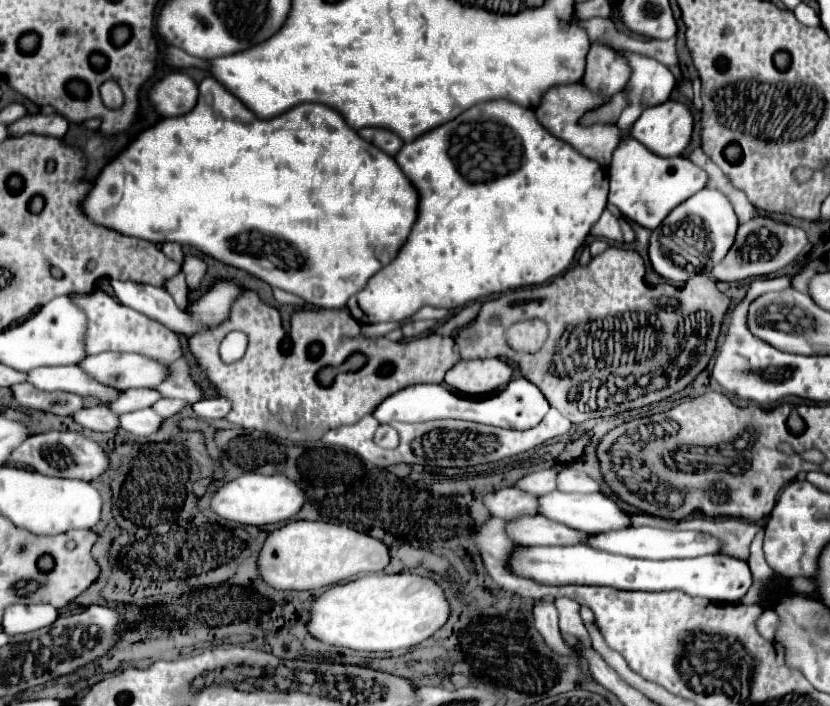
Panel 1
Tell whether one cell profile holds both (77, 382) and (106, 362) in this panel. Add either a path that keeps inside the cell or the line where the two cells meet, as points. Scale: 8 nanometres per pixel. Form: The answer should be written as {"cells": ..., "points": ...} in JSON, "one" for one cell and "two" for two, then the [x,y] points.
{"cells":"two","points":[[77,365],[77,367],[81,368],[81,371],[85,372],[85,375],[97,380],[97,383],[105,384],[119,391]]}

